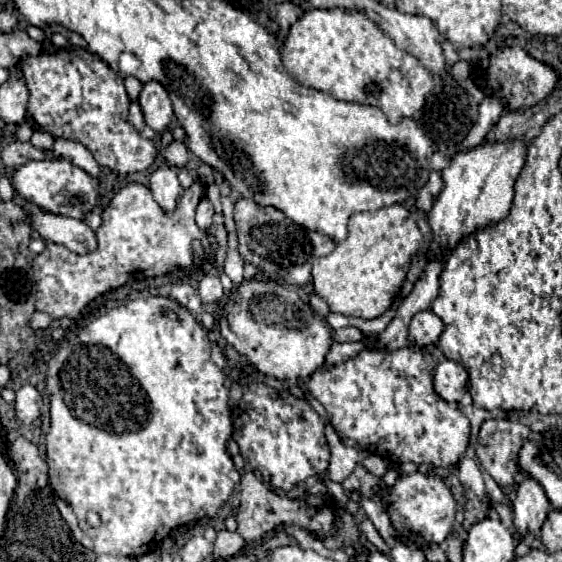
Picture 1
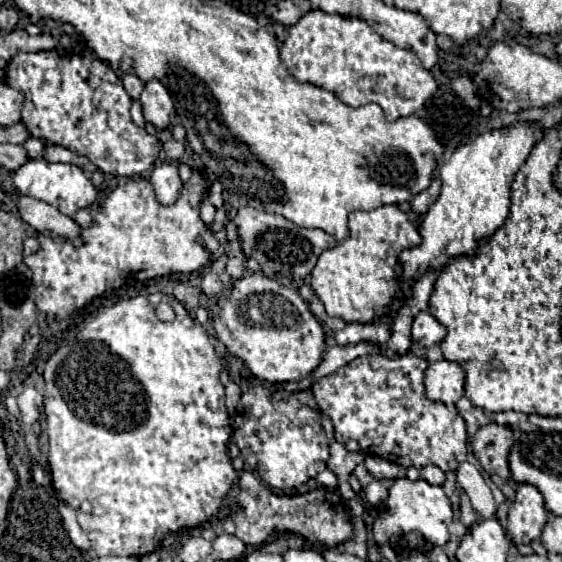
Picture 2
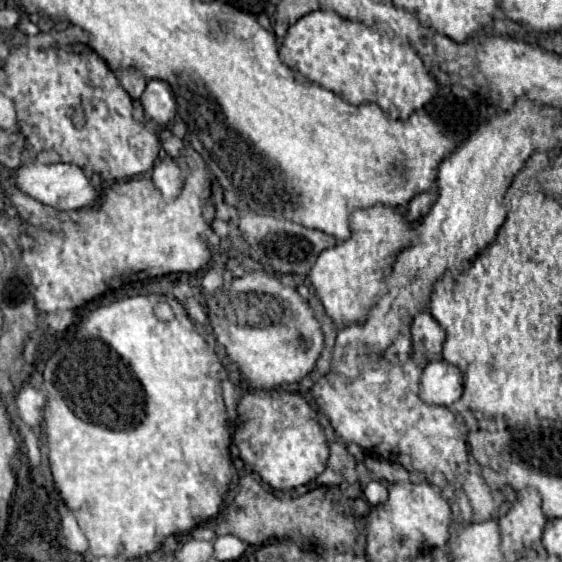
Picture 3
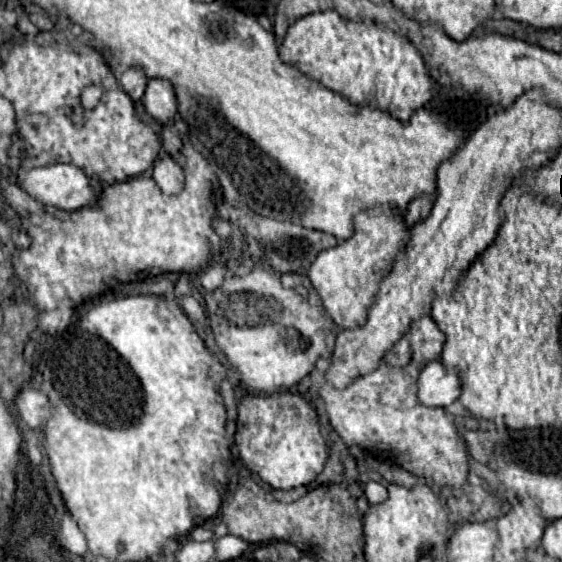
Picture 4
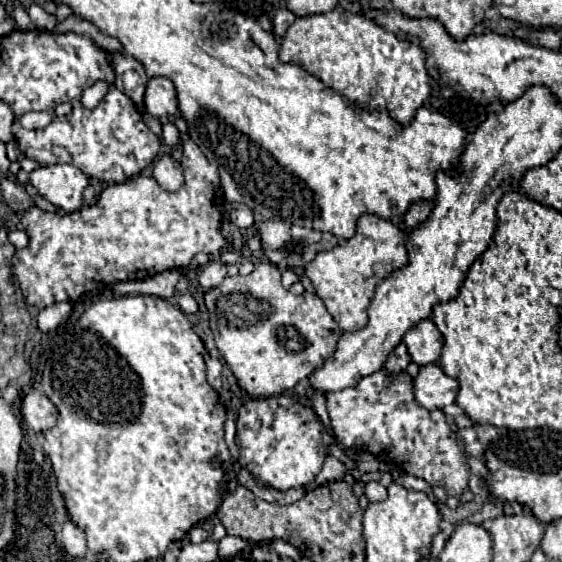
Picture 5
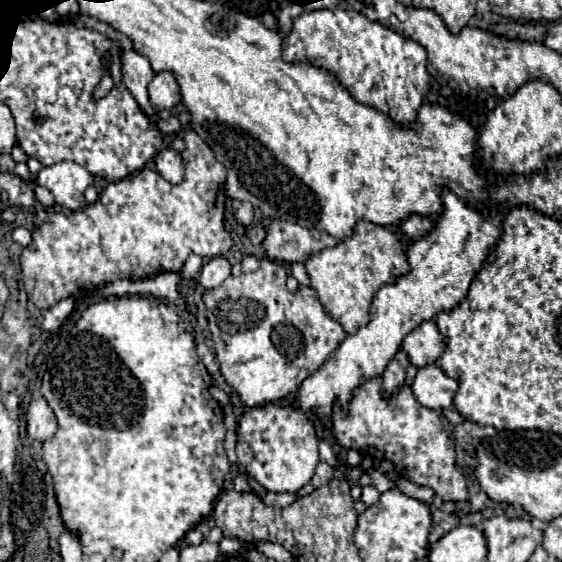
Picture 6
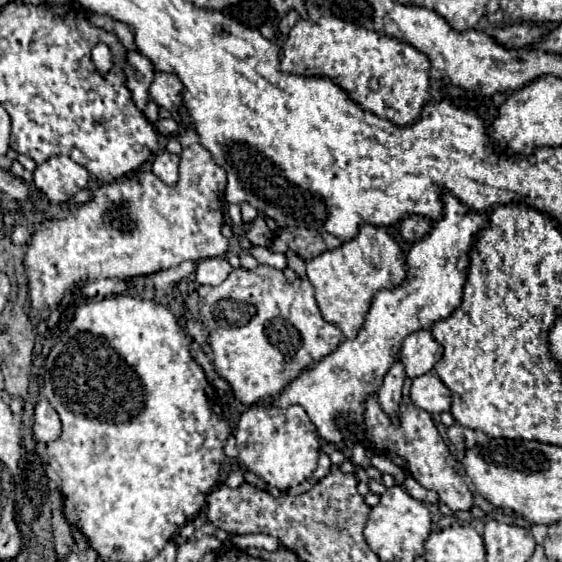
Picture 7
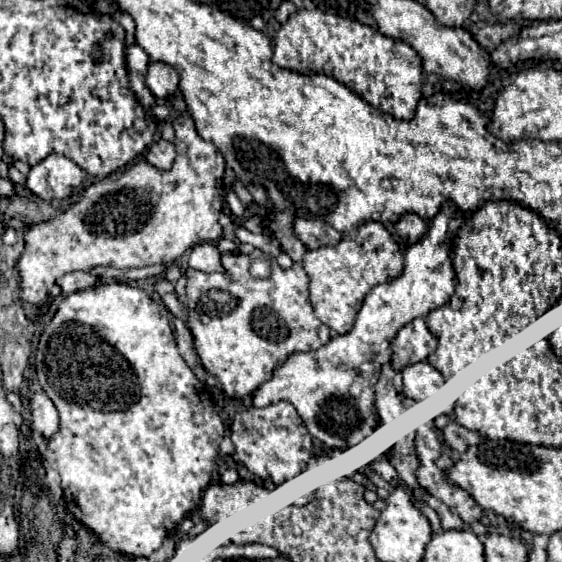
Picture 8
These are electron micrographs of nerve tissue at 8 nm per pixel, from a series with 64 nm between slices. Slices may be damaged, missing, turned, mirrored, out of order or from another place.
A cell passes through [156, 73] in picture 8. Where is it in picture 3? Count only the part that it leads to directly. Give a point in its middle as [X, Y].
[159, 105]

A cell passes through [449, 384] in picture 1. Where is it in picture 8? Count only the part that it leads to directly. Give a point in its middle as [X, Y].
[423, 382]

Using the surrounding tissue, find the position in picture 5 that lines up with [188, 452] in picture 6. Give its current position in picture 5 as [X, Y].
[188, 448]

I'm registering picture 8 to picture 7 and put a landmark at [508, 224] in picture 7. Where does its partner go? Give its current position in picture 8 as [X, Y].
[499, 215]

